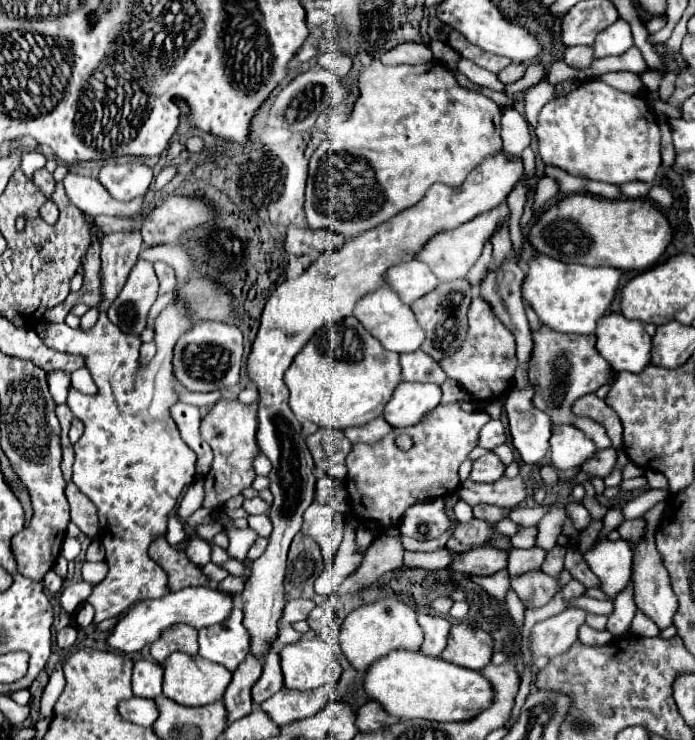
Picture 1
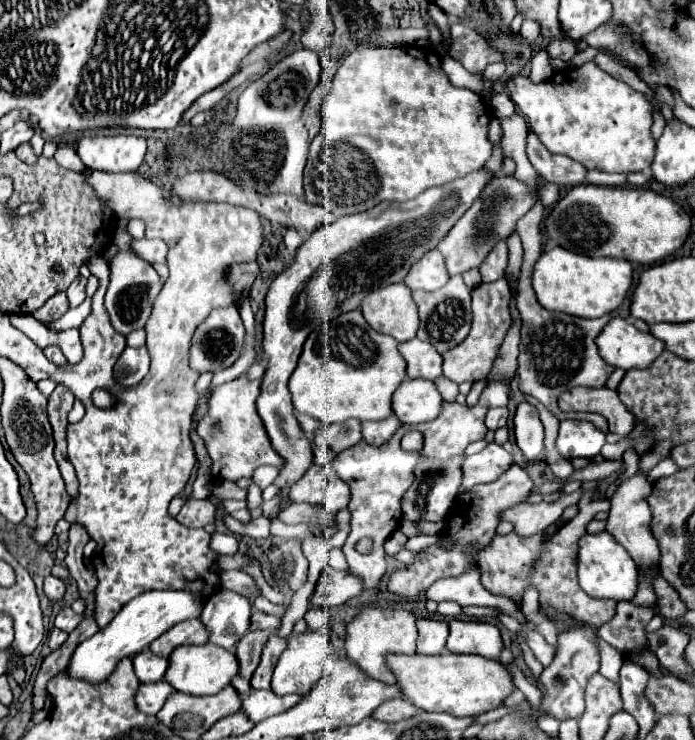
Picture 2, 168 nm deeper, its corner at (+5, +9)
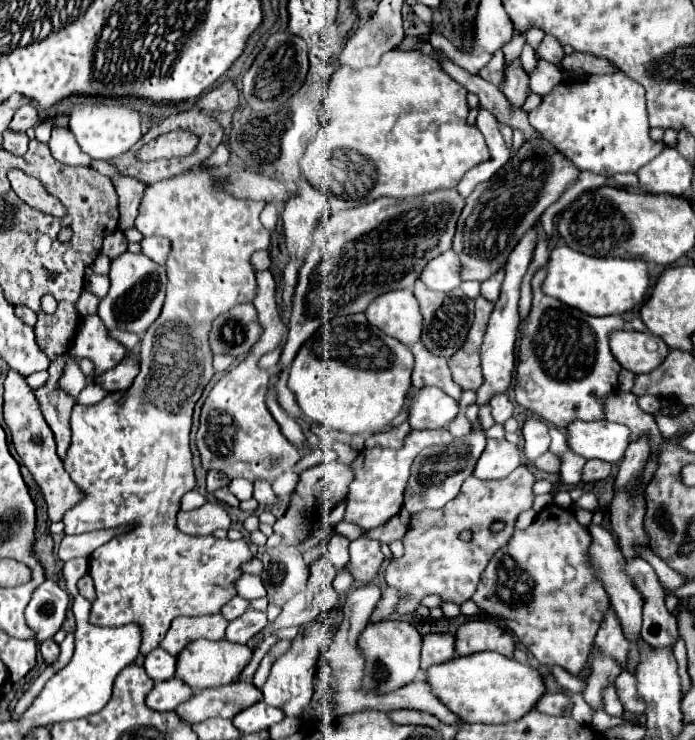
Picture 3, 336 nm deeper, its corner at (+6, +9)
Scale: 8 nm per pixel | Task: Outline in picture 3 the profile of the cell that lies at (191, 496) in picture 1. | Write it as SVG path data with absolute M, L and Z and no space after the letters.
M206 502L192 512L178 512L178 528L190 536L208 536L218 528L228 530L231 518L222 504Z

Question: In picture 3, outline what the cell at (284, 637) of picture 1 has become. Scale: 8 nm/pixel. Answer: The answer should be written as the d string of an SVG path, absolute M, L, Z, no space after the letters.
M248 608L248 612L244 612L244 616L232 620L228 624L226 638L230 642L248 644L252 640L252 636L256 636L256 632L262 632L266 626L268 626L266 612L258 612L254 608Z

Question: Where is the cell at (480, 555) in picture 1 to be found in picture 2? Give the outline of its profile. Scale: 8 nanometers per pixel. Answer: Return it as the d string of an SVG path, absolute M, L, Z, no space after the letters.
M593 488L583 494L579 500L579 512L573 520L565 522L557 534L551 536L551 540L543 542L541 534L521 538L515 532L507 536L495 536L489 544L489 548L483 548L477 554L477 564L481 570L481 584L491 592L499 596L513 598L517 604L521 604L521 594L525 586L535 586L539 590L539 604L541 610L549 616L553 614L569 614L579 622L601 626L609 622L615 614L615 600L597 600L585 594L577 582L577 568L575 568L575 556L579 550L581 536L587 534L587 524L593 520L597 512L608 512L611 508L609 500L593 500L592 496L597 491Z

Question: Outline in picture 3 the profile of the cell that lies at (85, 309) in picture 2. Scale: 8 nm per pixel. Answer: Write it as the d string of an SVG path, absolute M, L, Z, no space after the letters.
M90 274L86 278L86 286L92 294L96 294L98 298L104 298L106 292L108 292L108 286L110 286L110 280L108 280L108 274Z

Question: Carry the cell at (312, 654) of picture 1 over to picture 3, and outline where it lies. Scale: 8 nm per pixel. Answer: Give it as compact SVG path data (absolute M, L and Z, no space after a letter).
M320 634L314 636L304 636L296 638L290 646L288 652L284 652L270 670L268 680L262 686L264 692L264 702L272 708L280 708L286 716L300 716L302 708L310 702L312 698L312 688L314 688L314 674L316 674L316 662L318 656L324 648L324 638Z

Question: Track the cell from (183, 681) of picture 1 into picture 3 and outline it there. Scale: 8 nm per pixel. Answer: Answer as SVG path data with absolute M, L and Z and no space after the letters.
M196 640L188 644L180 654L178 654L178 666L176 666L176 676L184 680L188 686L194 690L204 690L204 688L214 688L214 686L224 686L234 682L244 666L252 658L252 648L244 644L236 644L230 640Z

